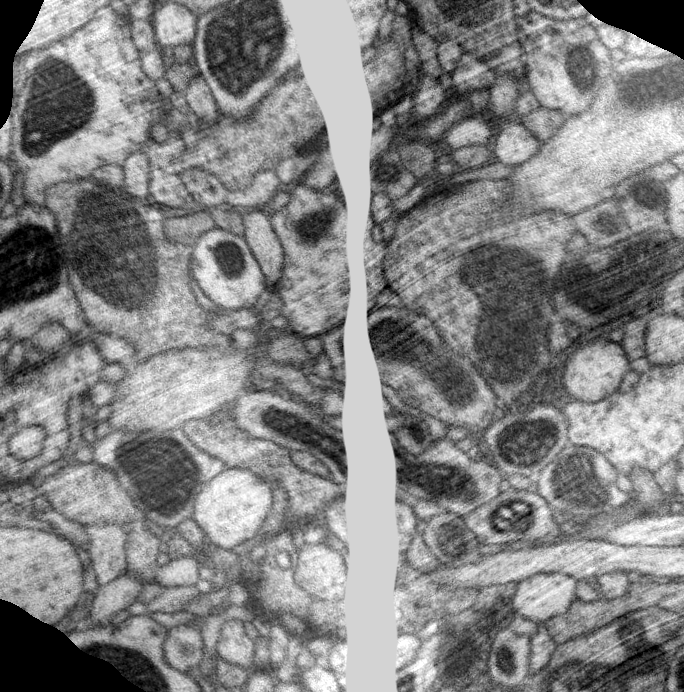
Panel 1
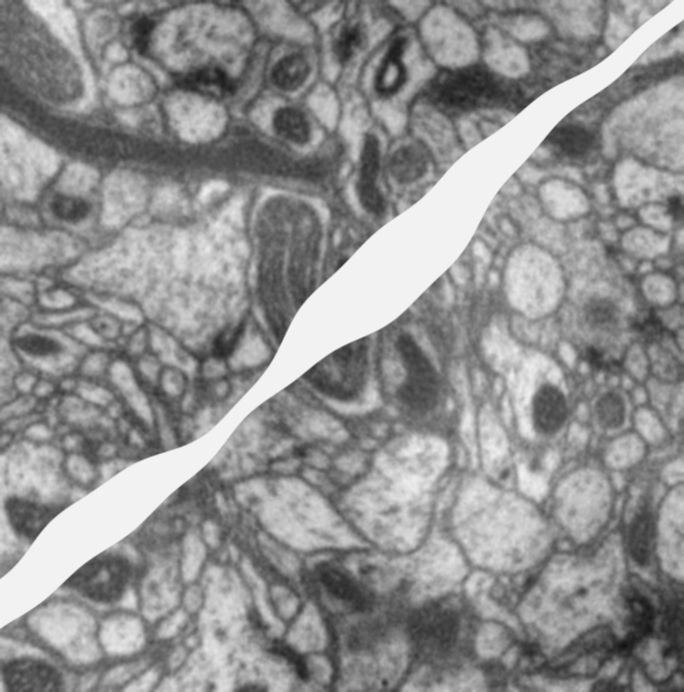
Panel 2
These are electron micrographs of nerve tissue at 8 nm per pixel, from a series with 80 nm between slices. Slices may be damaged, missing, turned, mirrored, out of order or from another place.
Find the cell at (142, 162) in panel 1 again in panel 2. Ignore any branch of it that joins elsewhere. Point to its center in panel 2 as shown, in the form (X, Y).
(311, 632)

